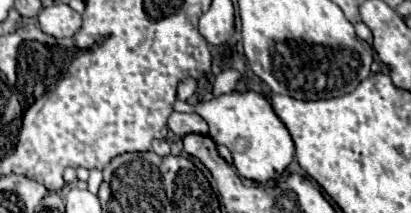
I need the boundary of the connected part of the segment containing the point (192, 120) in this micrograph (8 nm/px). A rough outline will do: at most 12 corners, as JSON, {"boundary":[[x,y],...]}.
{"boundary":[[172,113],[168,127],[174,135],[208,133],[198,115]]}

